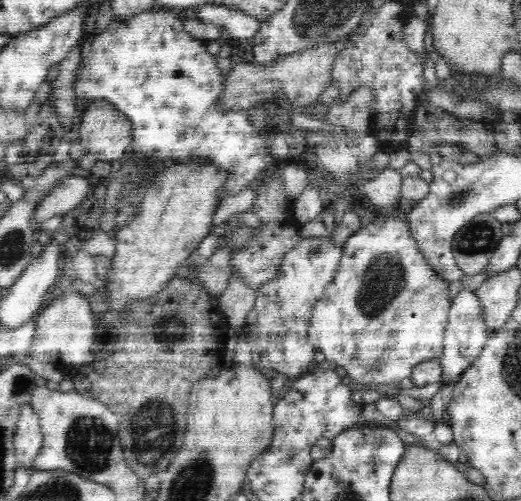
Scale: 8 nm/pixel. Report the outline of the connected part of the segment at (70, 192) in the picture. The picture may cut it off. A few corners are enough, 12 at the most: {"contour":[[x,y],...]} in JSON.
{"contour":[[70,175],[31,213],[32,225],[76,208],[90,179]]}

